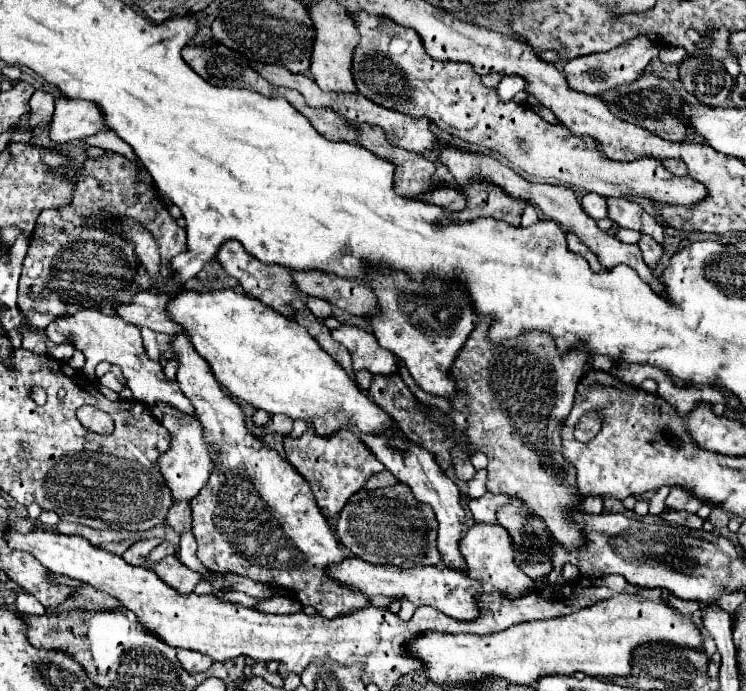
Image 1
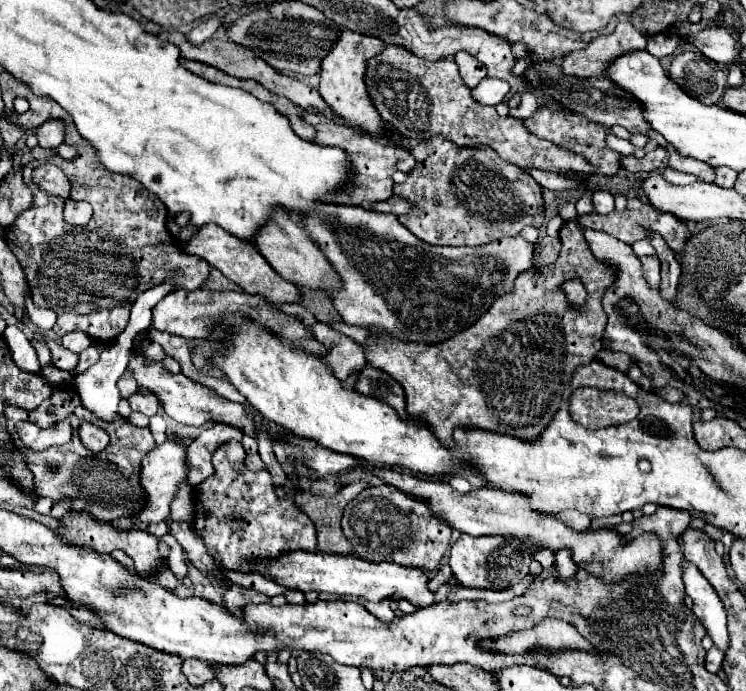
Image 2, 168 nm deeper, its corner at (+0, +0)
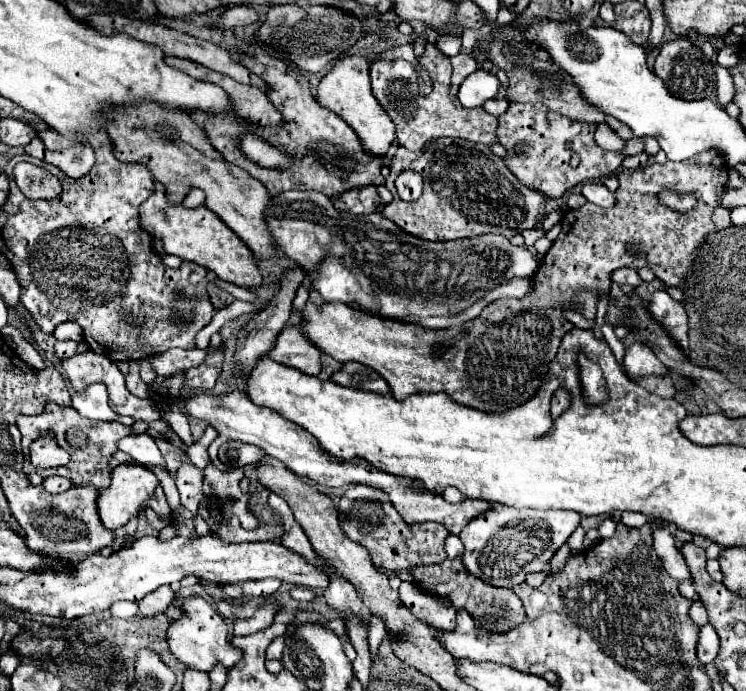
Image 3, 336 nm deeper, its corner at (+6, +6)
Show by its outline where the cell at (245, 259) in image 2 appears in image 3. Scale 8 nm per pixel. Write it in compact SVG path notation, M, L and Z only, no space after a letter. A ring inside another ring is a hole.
M156 184L156 194L152 194L142 204L142 228L150 230L154 236L162 238L164 250L182 260L196 262L208 270L212 270L218 278L232 282L244 288L262 286L262 274L254 262L248 246L208 208L200 206L194 210L186 210L184 206L170 206L164 196L164 186Z

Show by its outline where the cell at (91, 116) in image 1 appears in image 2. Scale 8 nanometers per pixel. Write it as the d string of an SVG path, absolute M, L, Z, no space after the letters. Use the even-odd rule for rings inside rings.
M48 120L36 128L38 146L54 150L58 144L64 142L64 124L60 120Z

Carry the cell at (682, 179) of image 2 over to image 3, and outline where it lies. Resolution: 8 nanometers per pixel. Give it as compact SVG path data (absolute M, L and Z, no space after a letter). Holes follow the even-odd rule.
M714 152L698 154L698 158L690 158L686 162L666 162L666 164L650 164L642 170L622 170L617 175L619 186L616 190L616 204L608 210L598 208L594 204L584 204L576 210L566 210L562 216L562 232L552 244L552 248L542 258L538 270L534 272L532 290L524 298L504 298L488 304L478 318L460 322L450 328L430 330L414 324L402 324L396 320L372 316L362 310L354 310L350 306L342 306L342 302L324 304L322 310L312 306L310 302L304 306L302 314L306 318L306 326L302 328L304 334L320 346L322 352L336 358L338 362L360 362L364 366L374 368L384 376L384 380L392 388L392 396L396 400L404 400L412 394L445 392L458 404L484 410L484 412L506 412L516 406L522 406L530 398L536 396L540 384L544 382L550 362L556 358L560 340L568 334L574 324L562 316L562 308L578 310L586 320L596 318L596 306L602 292L608 292L610 276L614 270L622 266L650 266L654 274L664 280L668 286L678 286L686 272L690 270L690 262L694 260L696 248L704 242L706 234L714 232L716 226L712 222L712 210L718 206L716 198L726 186L728 168ZM662 190L674 192L694 192L698 198L698 206L690 214L674 212L662 206L656 196ZM460 336L458 342L448 346L442 356L434 356L434 348L440 348L444 340Z

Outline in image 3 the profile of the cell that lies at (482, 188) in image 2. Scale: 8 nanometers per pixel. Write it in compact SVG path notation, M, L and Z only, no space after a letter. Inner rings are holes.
M436 138L436 140L426 142L424 148L418 152L398 146L388 168L390 168L390 176L386 178L386 186L394 194L394 200L384 206L382 214L386 214L386 218L390 218L394 224L398 224L408 234L414 234L422 240L446 242L446 240L458 240L458 238L472 238L472 236L488 234L488 232L512 238L514 234L518 234L526 228L536 228L540 224L540 218L544 212L544 202L546 202L544 194L522 184L508 170L508 166L504 164L502 158L498 158L488 146L482 146L476 142L466 142L460 138ZM408 168L420 172L424 178L424 192L414 202L400 200L400 196L396 194L396 188L394 188L394 178L402 170L408 170Z

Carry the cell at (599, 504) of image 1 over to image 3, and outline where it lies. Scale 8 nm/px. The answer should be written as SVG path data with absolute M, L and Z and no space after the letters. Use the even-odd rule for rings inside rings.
M494 506L490 514L474 518L462 532L464 568L490 586L512 588L524 582L528 572L540 572L552 554L580 526L580 514L572 510L518 510Z

